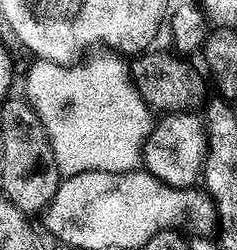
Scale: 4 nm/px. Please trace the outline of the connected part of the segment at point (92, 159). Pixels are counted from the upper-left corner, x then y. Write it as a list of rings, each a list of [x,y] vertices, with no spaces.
[[[111,58],[115,60],[95,60],[92,64],[88,62],[77,62],[72,66],[65,64],[54,64],[48,60],[36,59],[34,61],[35,66],[29,72],[29,80],[27,82],[27,93],[25,93],[26,99],[35,108],[35,112],[38,113],[43,124],[46,126],[47,133],[50,136],[51,145],[54,148],[55,161],[59,167],[60,173],[64,177],[76,176],[82,172],[134,172],[140,167],[143,159],[143,147],[145,142],[149,138],[153,127],[152,109],[148,108],[146,102],[139,97],[134,85],[131,82],[131,74],[126,63],[121,64],[120,59]]]

